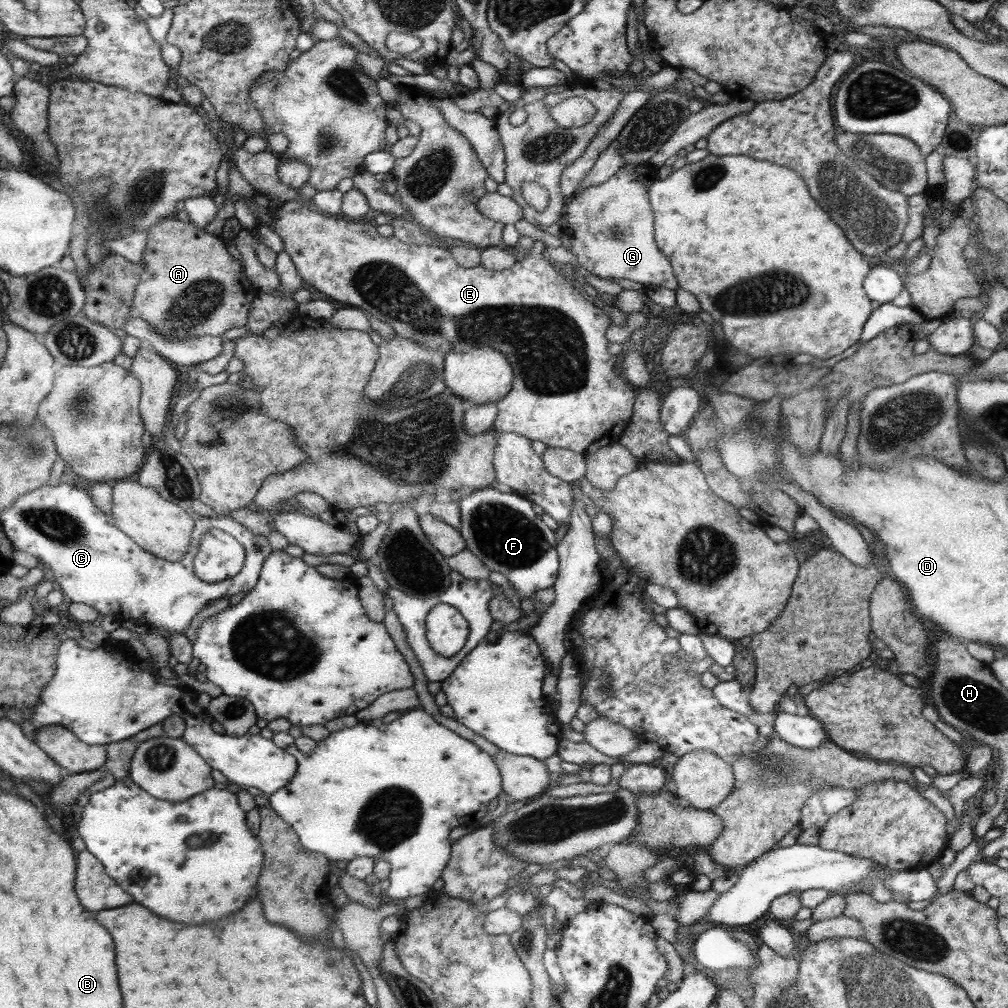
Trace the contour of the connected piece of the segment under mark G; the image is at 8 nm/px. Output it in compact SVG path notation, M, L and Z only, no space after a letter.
M649 163L646 165L622 165L614 176L602 182L584 188L569 198L563 215L563 230L569 235L570 251L574 254L583 273L594 274L599 278L627 278L643 284L643 286L654 286L677 289L678 282L674 278L671 264L666 256L656 246L654 236L654 212L648 199L648 188L650 184L658 179L656 167Z

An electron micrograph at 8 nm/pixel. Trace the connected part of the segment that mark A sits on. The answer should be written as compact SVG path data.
M173 215L160 219L146 231L148 241L142 258L146 267L136 285L132 304L142 319L154 325L161 336L179 340L194 336L221 337L227 330L241 328L246 324L251 304L259 290L249 281L240 262L228 253L220 236L180 221Z

